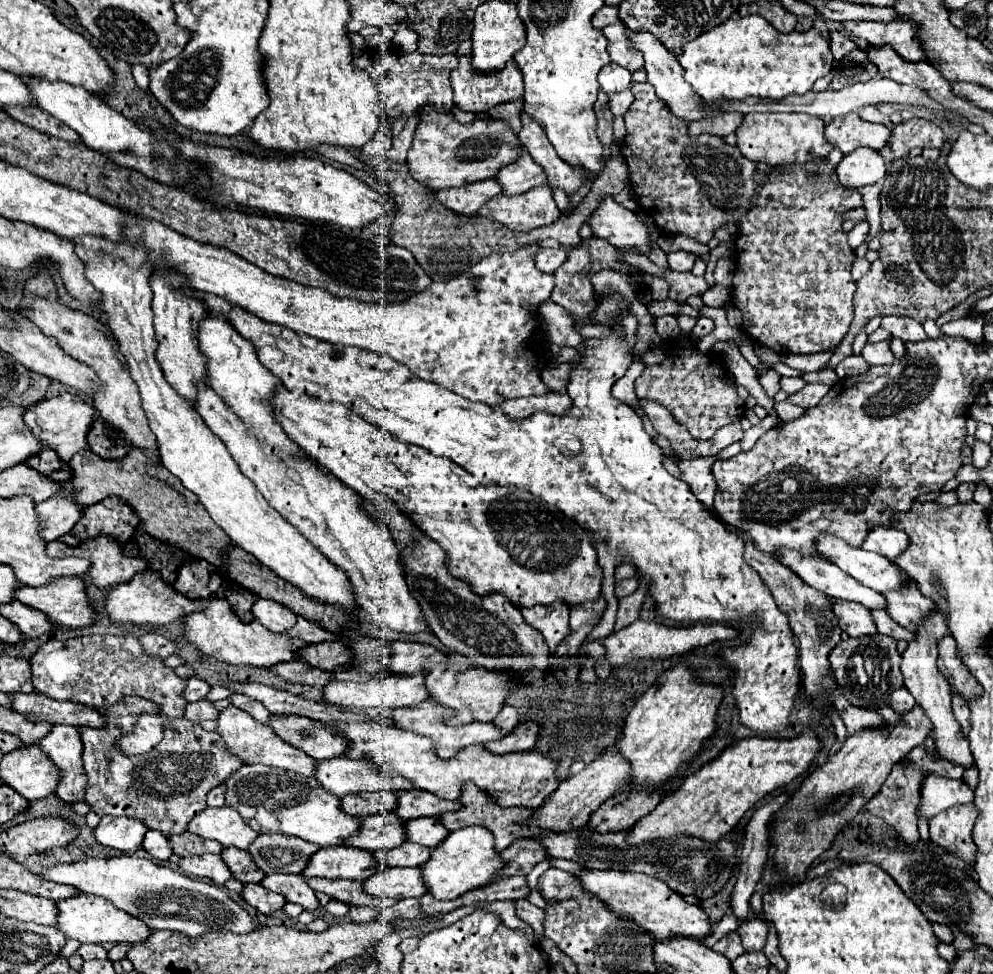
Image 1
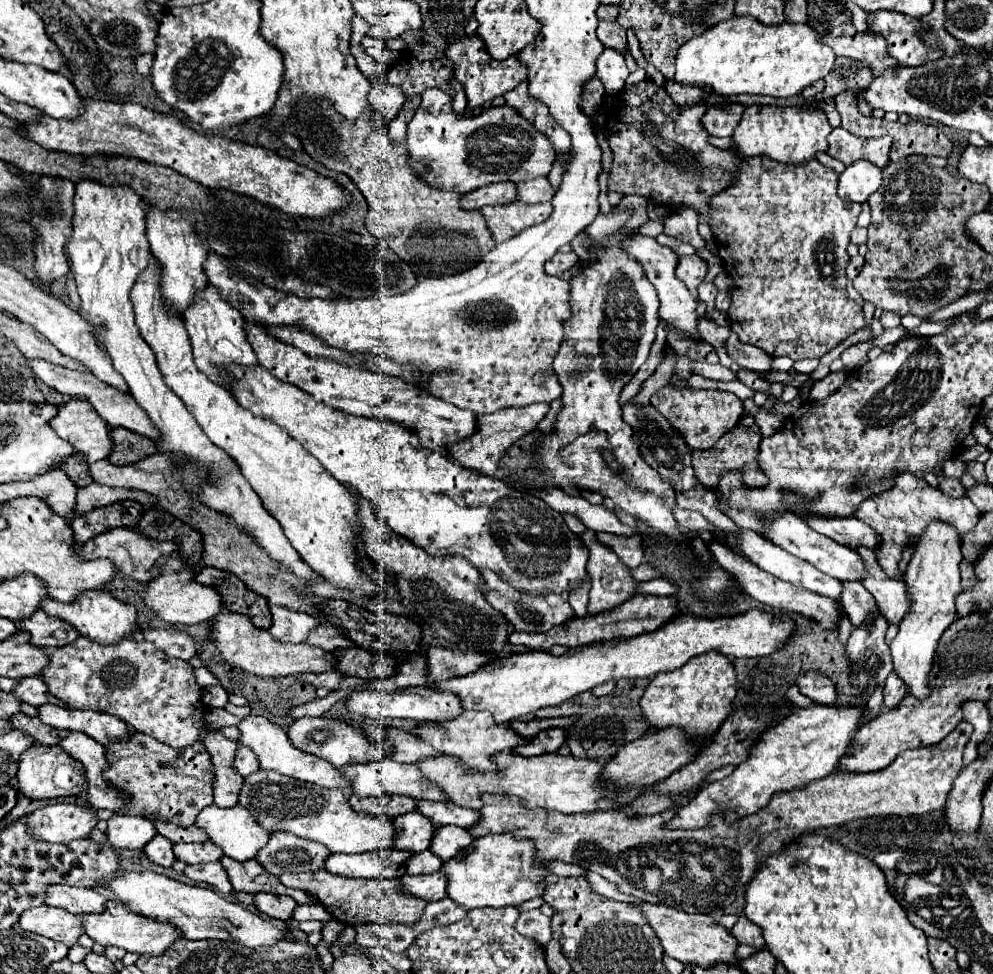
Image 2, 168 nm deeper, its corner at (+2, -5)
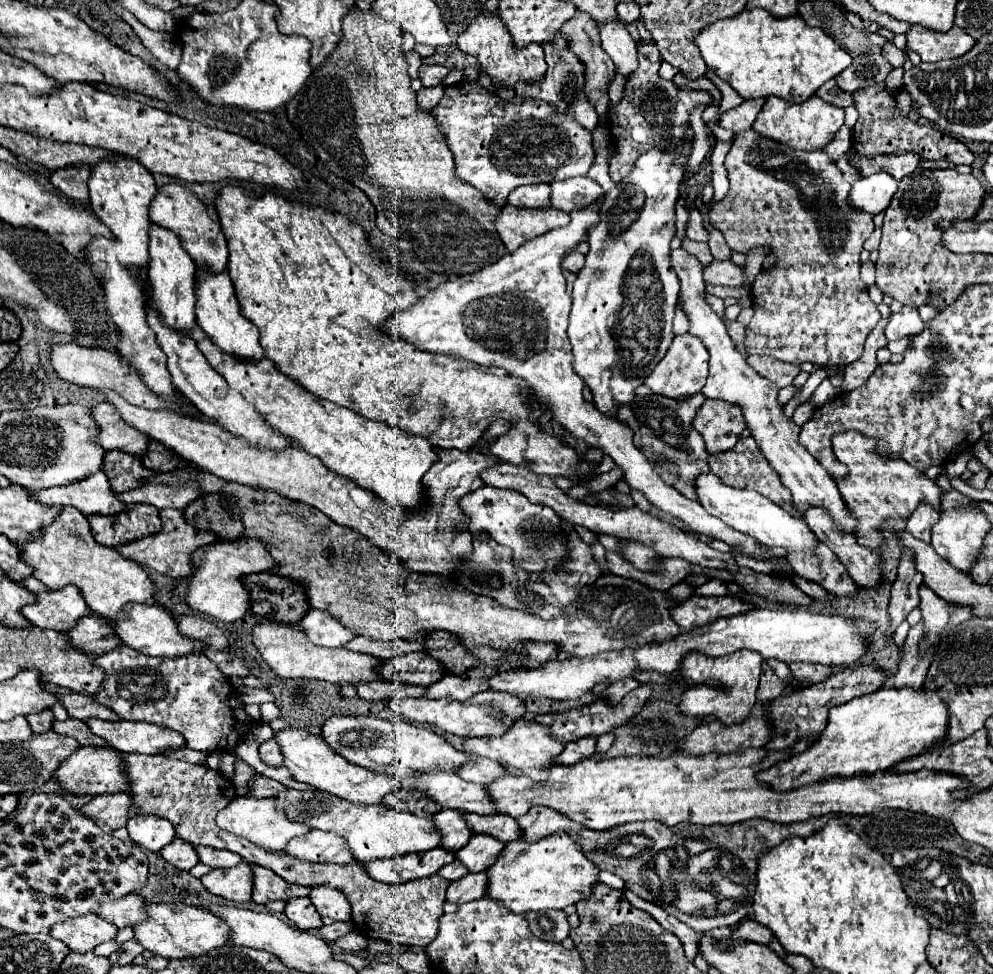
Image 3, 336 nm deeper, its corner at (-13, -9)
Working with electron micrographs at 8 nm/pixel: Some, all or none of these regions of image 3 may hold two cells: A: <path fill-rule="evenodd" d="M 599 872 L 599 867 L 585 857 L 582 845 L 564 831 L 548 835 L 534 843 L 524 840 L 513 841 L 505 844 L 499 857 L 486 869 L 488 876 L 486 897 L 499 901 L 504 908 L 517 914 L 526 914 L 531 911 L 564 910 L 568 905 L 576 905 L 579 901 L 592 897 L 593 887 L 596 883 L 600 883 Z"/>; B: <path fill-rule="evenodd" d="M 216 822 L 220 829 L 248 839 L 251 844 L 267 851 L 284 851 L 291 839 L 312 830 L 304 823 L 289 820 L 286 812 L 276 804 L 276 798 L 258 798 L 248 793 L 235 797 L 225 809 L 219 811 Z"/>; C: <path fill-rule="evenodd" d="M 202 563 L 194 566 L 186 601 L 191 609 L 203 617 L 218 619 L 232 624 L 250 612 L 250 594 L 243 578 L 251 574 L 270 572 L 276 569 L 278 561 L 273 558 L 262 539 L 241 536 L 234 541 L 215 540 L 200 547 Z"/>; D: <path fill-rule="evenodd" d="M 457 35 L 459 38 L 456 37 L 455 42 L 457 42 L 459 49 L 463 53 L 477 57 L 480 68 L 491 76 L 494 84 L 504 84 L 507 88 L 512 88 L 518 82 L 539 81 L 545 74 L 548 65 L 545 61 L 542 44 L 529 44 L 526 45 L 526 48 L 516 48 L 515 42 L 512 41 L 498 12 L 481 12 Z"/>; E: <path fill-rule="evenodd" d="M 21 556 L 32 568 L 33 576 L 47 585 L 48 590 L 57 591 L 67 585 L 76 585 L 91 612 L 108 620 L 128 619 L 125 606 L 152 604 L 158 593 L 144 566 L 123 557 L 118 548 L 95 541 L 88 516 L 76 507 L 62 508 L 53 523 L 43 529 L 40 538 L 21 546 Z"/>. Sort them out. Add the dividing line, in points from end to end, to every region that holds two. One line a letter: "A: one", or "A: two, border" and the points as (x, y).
A: one
B: one
C: one
D: one
E: one

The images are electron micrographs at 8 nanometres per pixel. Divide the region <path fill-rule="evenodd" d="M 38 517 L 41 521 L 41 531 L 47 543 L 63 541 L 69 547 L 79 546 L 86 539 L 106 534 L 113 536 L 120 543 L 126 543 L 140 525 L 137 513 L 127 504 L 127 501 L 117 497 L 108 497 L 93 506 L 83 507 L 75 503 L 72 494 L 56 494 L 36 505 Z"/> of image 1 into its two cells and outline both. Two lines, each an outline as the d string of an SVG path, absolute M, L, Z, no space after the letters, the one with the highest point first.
M56 494L36 505L41 531L47 543L59 540L70 532L82 516L84 507L75 503L72 494Z
M108 497L93 506L84 507L80 520L59 541L65 542L69 547L76 547L86 539L106 534L120 543L126 543L138 525L139 517L127 501Z

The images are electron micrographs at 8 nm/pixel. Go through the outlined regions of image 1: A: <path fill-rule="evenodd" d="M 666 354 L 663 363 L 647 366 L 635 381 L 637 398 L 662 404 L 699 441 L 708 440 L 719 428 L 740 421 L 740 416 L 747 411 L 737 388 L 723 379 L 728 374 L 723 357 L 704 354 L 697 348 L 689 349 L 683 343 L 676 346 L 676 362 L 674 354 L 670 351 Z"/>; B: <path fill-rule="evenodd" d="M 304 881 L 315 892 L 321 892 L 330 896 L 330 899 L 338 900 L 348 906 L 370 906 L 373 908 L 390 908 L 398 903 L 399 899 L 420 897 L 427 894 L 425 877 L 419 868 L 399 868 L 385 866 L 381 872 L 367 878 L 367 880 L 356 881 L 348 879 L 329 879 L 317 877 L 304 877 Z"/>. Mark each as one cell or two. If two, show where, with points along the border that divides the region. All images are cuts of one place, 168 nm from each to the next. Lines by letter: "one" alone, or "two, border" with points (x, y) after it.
A: one
B: two, border (363, 881), (363, 888), (372, 895), (398, 899)

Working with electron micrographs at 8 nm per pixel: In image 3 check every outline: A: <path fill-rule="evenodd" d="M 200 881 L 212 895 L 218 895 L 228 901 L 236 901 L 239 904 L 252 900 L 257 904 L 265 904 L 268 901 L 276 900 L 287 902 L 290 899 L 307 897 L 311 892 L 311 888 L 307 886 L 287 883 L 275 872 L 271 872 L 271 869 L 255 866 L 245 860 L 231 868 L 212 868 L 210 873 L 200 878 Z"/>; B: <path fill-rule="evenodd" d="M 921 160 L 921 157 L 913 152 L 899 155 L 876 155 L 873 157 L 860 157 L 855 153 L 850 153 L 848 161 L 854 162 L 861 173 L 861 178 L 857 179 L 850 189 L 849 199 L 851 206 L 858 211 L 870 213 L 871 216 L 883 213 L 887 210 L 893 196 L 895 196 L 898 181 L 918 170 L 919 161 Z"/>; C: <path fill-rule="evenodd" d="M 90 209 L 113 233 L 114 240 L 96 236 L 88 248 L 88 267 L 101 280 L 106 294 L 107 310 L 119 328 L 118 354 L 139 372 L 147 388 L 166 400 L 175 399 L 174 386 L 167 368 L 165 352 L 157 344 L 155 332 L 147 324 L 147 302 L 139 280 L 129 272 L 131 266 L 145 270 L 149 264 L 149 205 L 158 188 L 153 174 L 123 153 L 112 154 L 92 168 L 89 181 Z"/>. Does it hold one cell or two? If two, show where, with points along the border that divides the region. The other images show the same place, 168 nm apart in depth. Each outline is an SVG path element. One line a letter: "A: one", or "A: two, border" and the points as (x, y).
A: two, border (251, 864), (252, 882), (252, 899)
B: two, border (861, 176), (868, 176), (875, 172), (883, 171), (887, 172), (897, 182)
C: one

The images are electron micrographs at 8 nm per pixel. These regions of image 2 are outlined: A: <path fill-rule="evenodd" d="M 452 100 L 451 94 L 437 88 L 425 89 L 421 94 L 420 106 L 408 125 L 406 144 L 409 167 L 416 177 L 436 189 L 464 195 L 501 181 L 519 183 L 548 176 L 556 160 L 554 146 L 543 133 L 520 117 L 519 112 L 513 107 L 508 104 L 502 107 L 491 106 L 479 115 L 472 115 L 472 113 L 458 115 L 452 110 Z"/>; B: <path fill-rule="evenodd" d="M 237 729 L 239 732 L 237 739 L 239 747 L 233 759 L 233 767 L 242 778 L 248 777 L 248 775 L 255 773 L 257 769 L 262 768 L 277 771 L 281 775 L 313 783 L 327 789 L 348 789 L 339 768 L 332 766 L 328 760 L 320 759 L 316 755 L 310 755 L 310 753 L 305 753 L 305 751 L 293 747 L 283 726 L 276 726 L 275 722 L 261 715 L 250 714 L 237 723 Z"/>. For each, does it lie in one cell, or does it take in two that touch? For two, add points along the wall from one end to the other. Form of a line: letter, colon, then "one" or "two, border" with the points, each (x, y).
A: one
B: two, border (239, 745), (246, 746), (255, 755), (261, 767)

